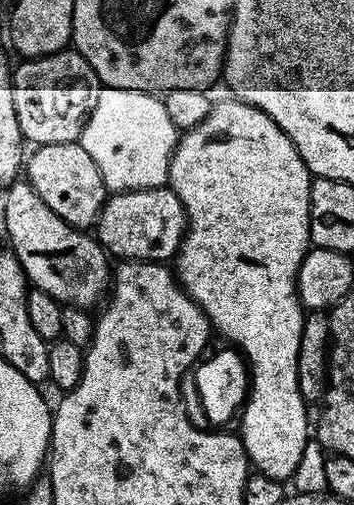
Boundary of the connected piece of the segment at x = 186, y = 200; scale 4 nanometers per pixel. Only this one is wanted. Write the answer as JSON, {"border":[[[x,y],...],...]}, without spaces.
{"border":[[[229,98],[213,105],[209,114],[200,122],[200,126],[192,126],[192,130],[181,133],[178,137],[178,145],[174,147],[174,153],[170,159],[170,179],[168,187],[174,191],[176,198],[186,211],[186,231],[182,234],[182,245],[178,247],[176,255],[176,275],[178,283],[193,300],[198,303],[200,310],[210,320],[211,329],[218,332],[235,349],[242,354],[248,365],[249,387],[248,395],[244,401],[244,407],[240,412],[242,418],[242,445],[246,451],[246,457],[251,462],[253,471],[262,472],[268,478],[289,481],[293,477],[297,463],[300,462],[300,454],[304,454],[304,446],[312,432],[312,424],[306,421],[307,400],[302,397],[298,388],[297,380],[297,358],[300,354],[301,328],[304,317],[302,301],[298,299],[296,285],[298,282],[298,268],[301,266],[306,253],[310,251],[310,227],[308,226],[308,210],[310,209],[310,181],[312,179],[308,166],[304,166],[304,158],[300,158],[300,150],[292,146],[292,138],[268,118],[260,109],[245,104],[243,100]]]}

